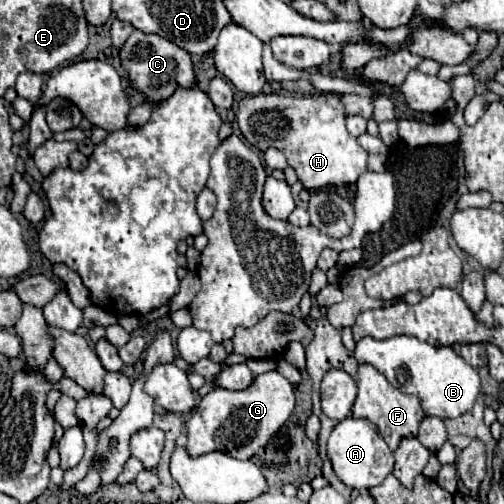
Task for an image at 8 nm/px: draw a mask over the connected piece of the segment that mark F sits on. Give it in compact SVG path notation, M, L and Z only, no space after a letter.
M369 364L359 366L357 386L359 386L359 394L357 394L357 400L351 410L353 418L365 418L365 420L373 422L379 428L381 436L385 438L385 442L389 444L391 450L397 450L397 446L403 438L417 436L417 428L419 428L421 420L425 418L417 396L409 396L409 394L399 392L397 388L391 388L387 378L377 368L373 368Z

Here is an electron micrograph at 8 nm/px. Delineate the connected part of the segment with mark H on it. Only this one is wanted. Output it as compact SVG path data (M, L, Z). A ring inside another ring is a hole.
M271 92L245 96L235 116L247 142L261 152L271 146L279 148L307 190L355 184L367 170L367 152L347 132L343 104L339 104L337 94L295 96Z

